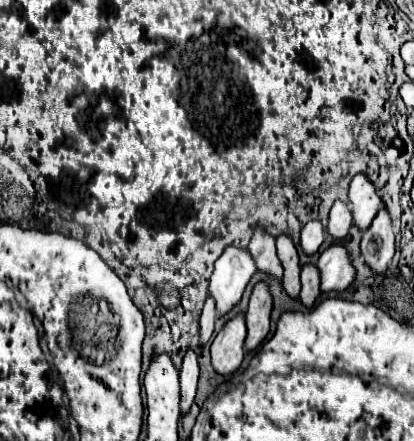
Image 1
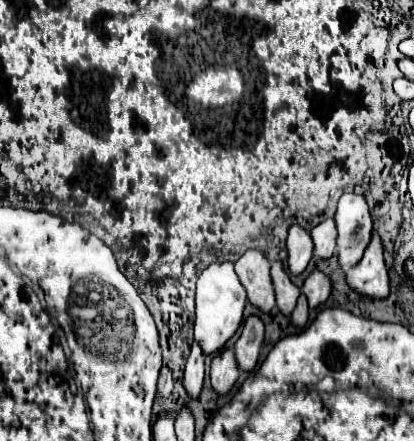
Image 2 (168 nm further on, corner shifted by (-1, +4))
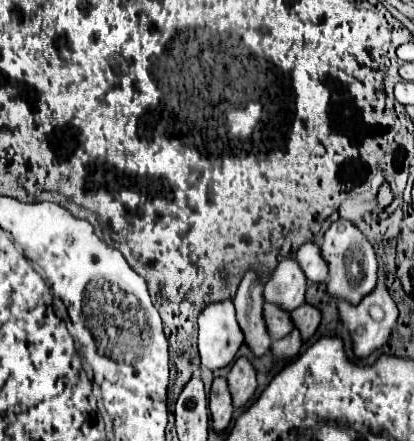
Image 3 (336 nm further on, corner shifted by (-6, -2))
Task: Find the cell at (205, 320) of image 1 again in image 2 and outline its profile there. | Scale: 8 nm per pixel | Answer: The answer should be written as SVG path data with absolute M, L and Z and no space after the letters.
M193 344L185 372L183 372L183 388L189 396L189 400L197 400L203 388L203 354L197 350L197 344Z

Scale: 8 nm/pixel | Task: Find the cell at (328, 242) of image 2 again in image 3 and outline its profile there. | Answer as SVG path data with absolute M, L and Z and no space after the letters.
M306 242L296 252L296 260L300 262L300 268L304 270L308 282L324 282L328 280L328 268L326 260L322 260L322 248L316 242Z

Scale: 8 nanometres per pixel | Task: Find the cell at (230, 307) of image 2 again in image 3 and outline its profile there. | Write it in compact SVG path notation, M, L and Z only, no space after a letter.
M226 298L222 302L206 304L198 316L198 326L198 350L202 366L210 370L228 366L244 342L232 300Z

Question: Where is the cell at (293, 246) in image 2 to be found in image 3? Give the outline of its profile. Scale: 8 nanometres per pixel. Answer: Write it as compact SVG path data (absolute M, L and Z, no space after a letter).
M286 258L278 264L272 278L264 284L266 302L280 304L286 310L294 310L304 302L306 294L306 276L302 276L302 268L298 268L298 260Z

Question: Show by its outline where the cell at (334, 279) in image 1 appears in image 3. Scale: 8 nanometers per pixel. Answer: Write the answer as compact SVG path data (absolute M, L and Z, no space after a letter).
M304 302L304 304L298 306L292 314L294 314L292 320L294 320L296 328L300 328L300 332L302 332L302 338L308 340L308 338L316 332L316 328L318 328L318 324L320 324L320 318L322 318L322 312L320 312L316 306Z

